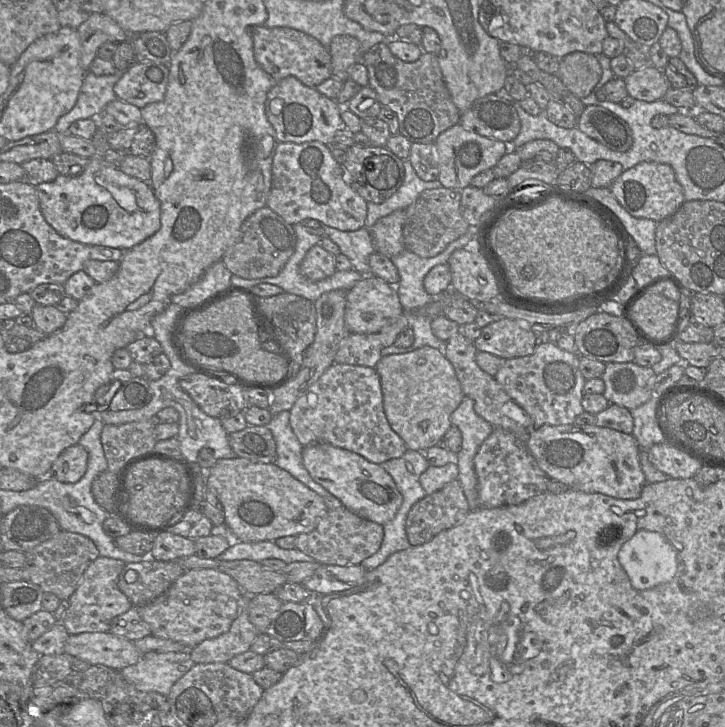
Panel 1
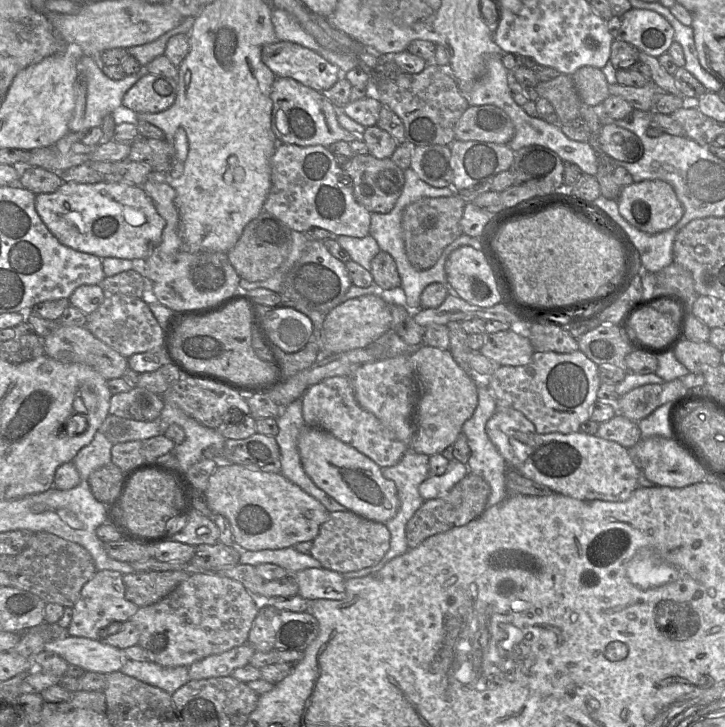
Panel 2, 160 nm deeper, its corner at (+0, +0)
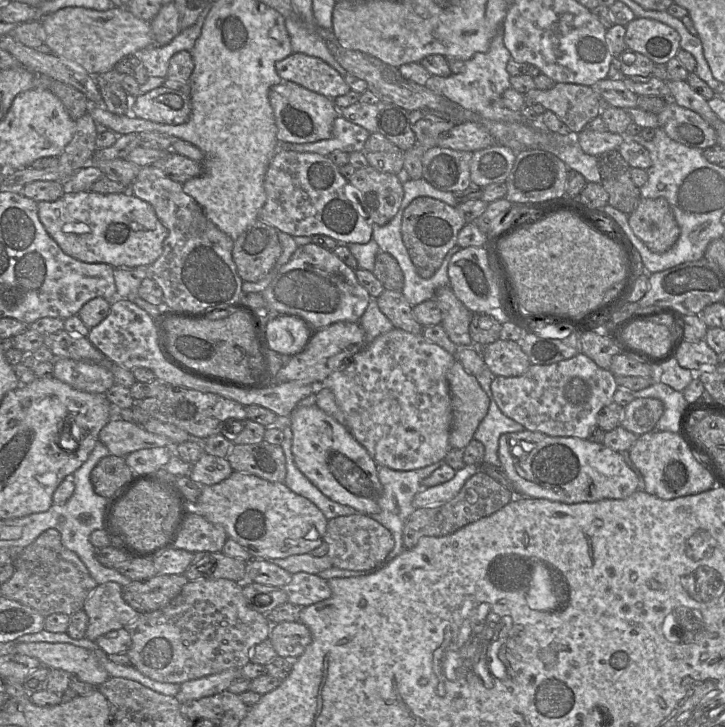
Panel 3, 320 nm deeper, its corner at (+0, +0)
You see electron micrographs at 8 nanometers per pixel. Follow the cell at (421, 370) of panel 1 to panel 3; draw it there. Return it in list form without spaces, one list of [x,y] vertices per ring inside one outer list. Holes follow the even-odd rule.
[[[455,361],[446,374],[452,405],[450,448],[464,449],[486,416],[489,398],[476,377]]]

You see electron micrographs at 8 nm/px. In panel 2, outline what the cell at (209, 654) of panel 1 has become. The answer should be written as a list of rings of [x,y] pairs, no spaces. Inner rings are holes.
[[[246,642],[226,652],[210,655],[187,667],[189,679],[229,676],[235,669],[249,664],[254,653],[255,649]]]

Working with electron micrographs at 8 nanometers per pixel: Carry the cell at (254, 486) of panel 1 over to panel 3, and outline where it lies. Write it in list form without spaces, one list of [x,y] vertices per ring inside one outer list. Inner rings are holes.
[[[236,471],[218,484],[202,486],[199,499],[191,509],[199,512],[209,522],[222,527],[229,538],[248,551],[252,559],[273,560],[310,553],[322,544],[328,525],[328,519],[314,503],[294,493],[284,482],[270,482],[253,474]],[[311,528],[318,531],[316,539],[307,539]]]

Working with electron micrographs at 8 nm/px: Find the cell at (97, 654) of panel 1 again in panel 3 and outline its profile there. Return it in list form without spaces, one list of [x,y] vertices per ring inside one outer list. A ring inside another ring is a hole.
[[[17,643],[11,645],[10,654],[36,658],[41,666],[64,670],[95,687],[110,678],[93,651],[69,643]]]

